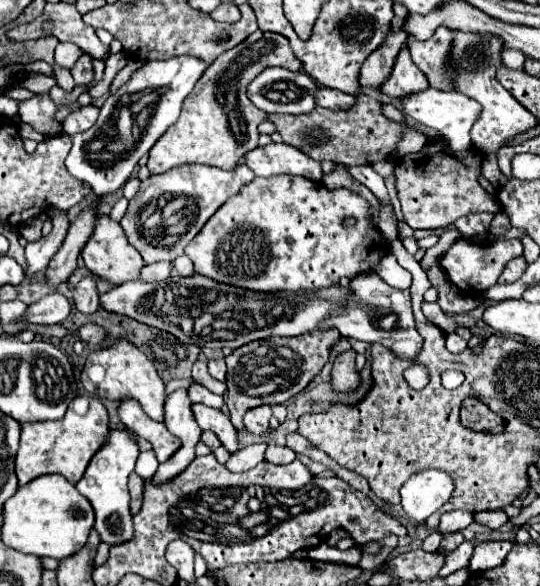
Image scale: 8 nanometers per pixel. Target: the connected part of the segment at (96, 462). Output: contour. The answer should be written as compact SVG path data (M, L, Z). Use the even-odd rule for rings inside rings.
M110 429L106 435L106 441L102 449L96 451L92 461L88 463L88 469L84 477L76 483L76 489L92 503L96 513L96 525L94 529L100 533L100 539L108 545L112 543L124 543L132 537L132 515L128 509L128 475L134 471L134 463L138 457L138 443L136 433L130 429Z

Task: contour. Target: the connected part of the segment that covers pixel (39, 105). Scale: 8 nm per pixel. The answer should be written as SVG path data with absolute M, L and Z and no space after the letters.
M48 93L22 101L18 113L24 123L28 123L34 131L44 137L62 133L62 123L56 121L56 105L50 101Z

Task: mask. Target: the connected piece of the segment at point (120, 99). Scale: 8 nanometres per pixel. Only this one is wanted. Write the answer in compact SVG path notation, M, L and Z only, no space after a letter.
M180 55L168 61L148 61L134 71L130 81L104 101L96 125L72 135L72 151L66 163L70 175L88 183L96 199L118 191L132 175L140 157L146 155L160 135L178 119L182 101L194 89L206 67L206 61Z

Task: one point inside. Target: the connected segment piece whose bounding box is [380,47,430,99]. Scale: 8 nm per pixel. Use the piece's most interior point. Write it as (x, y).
(405, 78)

